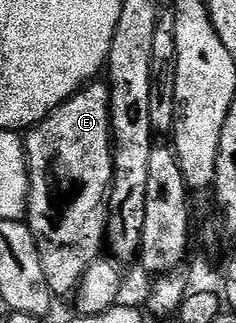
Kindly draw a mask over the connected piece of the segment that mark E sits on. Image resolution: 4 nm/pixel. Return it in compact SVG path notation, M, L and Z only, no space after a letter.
M92 81L66 99L25 135L31 192L27 195L25 222L37 241L45 281L52 296L74 296L89 265L100 258L107 238L107 200L115 179L115 148L111 138L111 89L106 82Z

